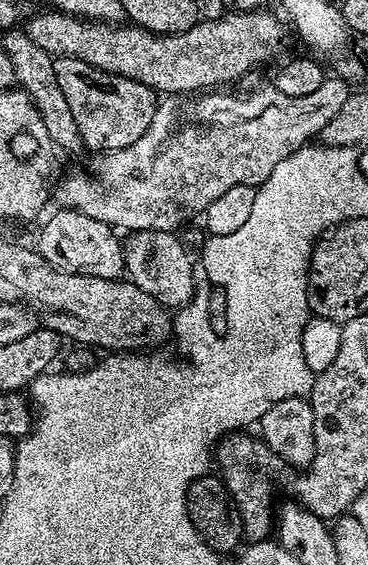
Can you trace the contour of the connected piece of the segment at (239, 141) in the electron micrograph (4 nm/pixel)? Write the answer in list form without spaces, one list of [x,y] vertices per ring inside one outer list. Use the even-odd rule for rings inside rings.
[[[333,76],[325,80],[321,84],[321,88],[317,88],[317,92],[313,92],[313,96],[290,98],[289,96],[281,96],[281,92],[277,92],[274,88],[255,90],[252,94],[245,95],[244,98],[238,98],[235,94],[223,93],[227,92],[207,92],[202,96],[196,97],[194,99],[196,102],[184,112],[183,122],[179,119],[179,106],[175,103],[178,101],[160,101],[155,107],[153,124],[149,124],[149,129],[145,132],[145,136],[141,136],[141,140],[137,140],[137,144],[129,144],[129,148],[106,151],[102,155],[103,163],[100,164],[99,171],[96,174],[71,174],[68,178],[61,179],[60,182],[58,179],[57,185],[53,190],[54,201],[56,198],[59,201],[58,205],[64,210],[76,210],[85,216],[93,216],[93,220],[108,222],[112,228],[124,226],[127,232],[137,230],[178,231],[178,226],[182,222],[189,221],[194,214],[195,217],[202,215],[203,210],[209,208],[209,204],[213,204],[213,200],[217,200],[217,196],[222,196],[224,192],[229,192],[229,188],[237,188],[238,186],[259,187],[265,180],[269,180],[269,172],[273,172],[273,168],[277,168],[277,164],[281,164],[281,160],[285,160],[285,156],[297,152],[302,146],[306,146],[312,140],[318,139],[319,133],[325,128],[325,124],[329,124],[329,120],[333,120],[333,116],[337,116],[337,112],[341,112],[341,104],[345,104],[349,86],[342,79]]]

